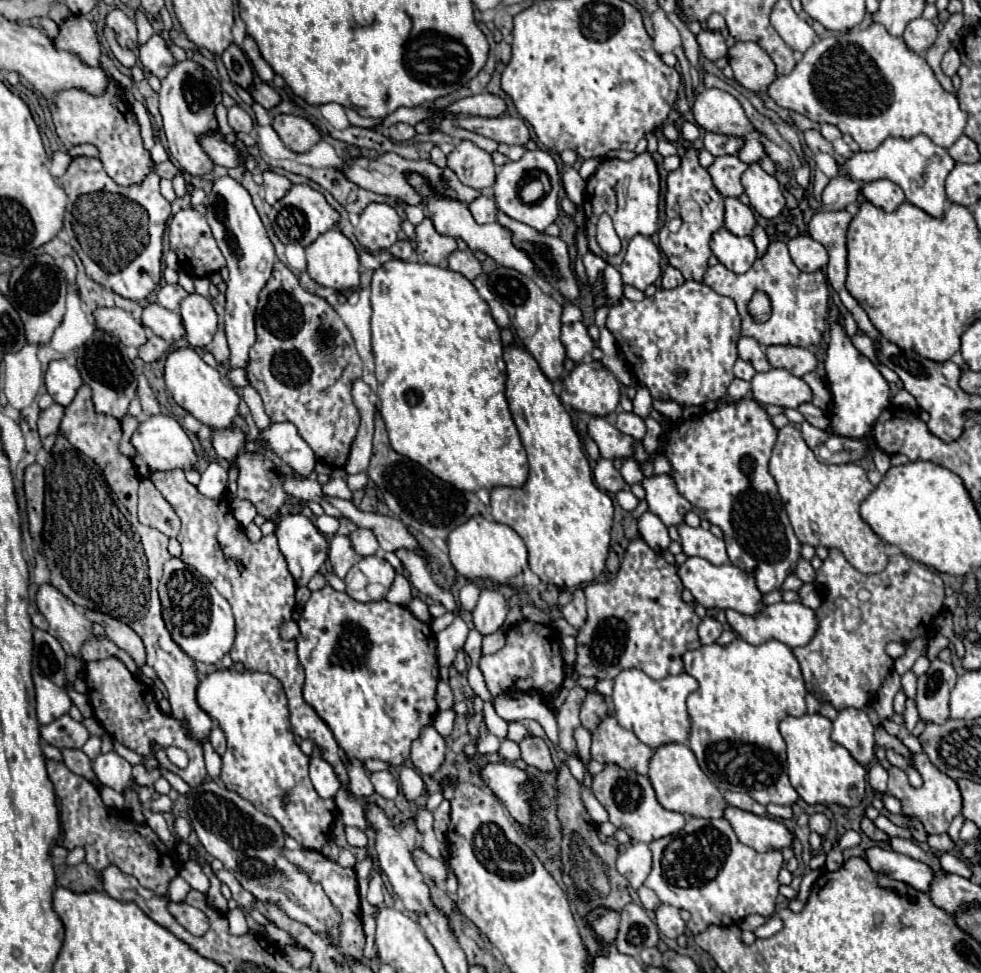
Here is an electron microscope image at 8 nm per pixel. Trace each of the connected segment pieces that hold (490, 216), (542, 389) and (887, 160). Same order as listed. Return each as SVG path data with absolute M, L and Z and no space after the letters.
M480 196L476 198L470 206L468 206L470 214L474 216L474 220L478 224L490 224L490 222L496 222L496 204L494 204L494 198L490 196Z
M510 346L504 350L504 362L508 372L506 398L528 452L530 476L522 488L498 486L490 492L492 518L518 532L530 554L528 566L542 582L558 588L578 588L598 580L604 572L614 506L610 496L594 484L572 418L536 360L522 346Z
M918 134L914 138L886 138L876 150L872 152L854 152L850 158L846 158L844 162L840 162L840 172L844 172L846 176L850 176L852 180L858 182L874 182L874 180L882 180L888 178L894 184L898 184L904 194L906 200L918 208L922 208L924 212L928 212L930 216L942 216L944 206L946 206L946 192L944 192L944 180L948 176L948 172L954 168L954 160L950 160L948 152L940 146L936 146L928 136Z

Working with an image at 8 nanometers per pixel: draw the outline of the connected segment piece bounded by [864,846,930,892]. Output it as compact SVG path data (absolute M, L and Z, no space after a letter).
M870 846L866 848L864 858L872 870L884 872L892 880L900 880L920 892L930 890L930 868L906 854L882 846Z

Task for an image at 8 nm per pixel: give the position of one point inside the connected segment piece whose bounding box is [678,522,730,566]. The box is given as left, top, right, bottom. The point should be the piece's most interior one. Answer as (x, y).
(695, 541)

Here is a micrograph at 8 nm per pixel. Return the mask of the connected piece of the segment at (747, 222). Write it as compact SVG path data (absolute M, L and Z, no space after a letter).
M724 198L724 208L726 208L726 228L736 236L750 236L752 226L756 224L752 208L742 204L738 198Z

